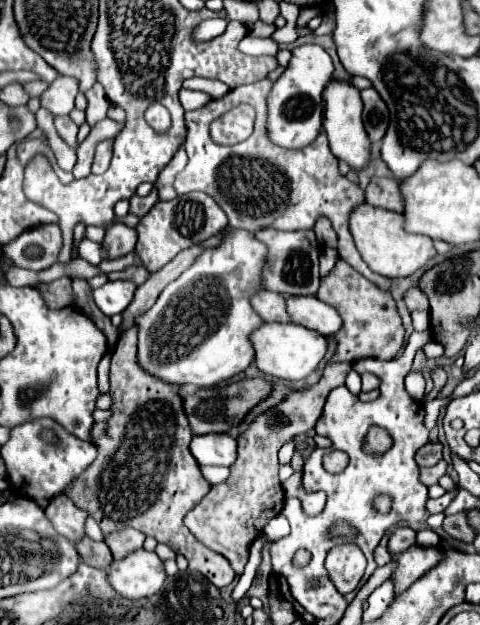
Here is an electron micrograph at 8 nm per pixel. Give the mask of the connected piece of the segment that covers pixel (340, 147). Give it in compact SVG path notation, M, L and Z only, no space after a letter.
M331 80L325 90L323 90L323 102L325 102L325 112L323 112L323 132L327 134L331 152L345 160L351 170L359 172L367 162L369 162L369 154L371 154L371 142L367 140L363 122L361 122L361 110L363 110L363 102L359 96L359 90L343 80Z

